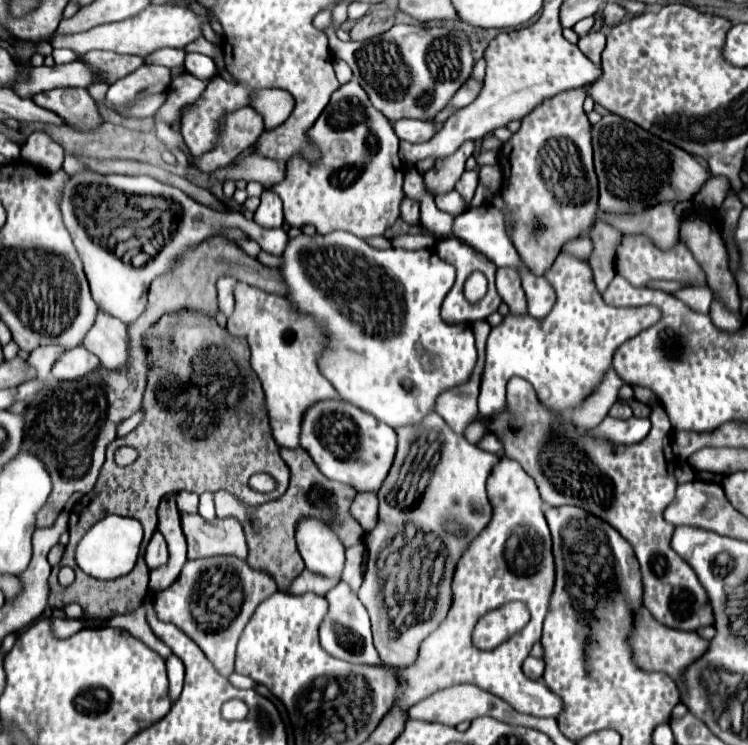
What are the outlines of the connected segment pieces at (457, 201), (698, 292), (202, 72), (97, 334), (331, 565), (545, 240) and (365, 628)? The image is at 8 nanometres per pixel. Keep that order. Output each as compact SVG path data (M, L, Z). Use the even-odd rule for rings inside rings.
M450 190L446 194L434 194L434 202L442 212L448 212L452 216L464 212L464 200L456 190Z
M708 286L704 288L680 288L674 292L676 298L680 298L686 306L692 306L694 310L700 310L700 314L708 314L710 312L710 304L712 304L712 292Z
M186 54L184 70L194 74L200 80L206 80L206 78L212 78L212 74L216 70L216 64L214 64L212 58L208 58L204 54Z
M98 310L96 322L84 336L82 346L96 354L102 366L118 370L128 366L128 332L124 322L112 318L108 312Z
M300 518L296 524L296 544L306 568L322 576L338 576L344 568L344 546L320 518Z
M586 84L582 88L576 90L564 90L564 94L556 94L556 98L548 98L548 102L542 102L540 106L536 106L536 110L532 110L532 114L526 114L520 120L520 130L516 134L512 134L512 138L508 142L502 144L500 150L500 158L498 164L502 168L504 174L504 184L502 184L502 198L508 204L510 210L510 222L512 222L512 244L518 250L522 262L528 266L528 270L536 276L542 276L552 262L556 260L560 248L564 246L564 242L578 238L582 234L586 234L590 230L590 226L594 224L596 218L596 210L598 210L598 182L596 182L596 174L594 174L594 166L592 166L592 138L590 138L590 122L588 116L582 110L582 102L586 98L586 90L592 84ZM556 138L572 138L572 156L580 156L580 170L582 170L582 188L580 188L580 200L572 200L572 202L560 202L548 188L546 182L542 178L540 172L540 150L544 150L544 146L550 140Z
M340 580L340 584L336 584L328 594L328 612L320 624L320 644L322 648L332 654L334 658L346 660L346 662L358 662L358 664L382 664L376 648L372 644L372 630L370 630L370 618L366 608L362 606L362 602L358 600L356 592L344 582Z

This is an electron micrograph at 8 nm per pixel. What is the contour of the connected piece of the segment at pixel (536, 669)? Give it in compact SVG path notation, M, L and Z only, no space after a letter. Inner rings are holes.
M526 658L524 664L522 664L522 672L532 678L532 680L540 680L542 678L542 672L544 672L544 662L542 660L536 660L536 658Z

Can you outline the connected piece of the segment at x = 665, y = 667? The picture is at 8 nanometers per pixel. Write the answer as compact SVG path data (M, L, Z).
M640 608L640 614L636 614L636 622L632 622L630 646L632 646L632 660L636 662L636 666L640 666L640 670L664 672L678 682L682 670L704 654L704 650L708 648L708 640L702 640L696 632L680 632L668 628L656 622L646 608Z

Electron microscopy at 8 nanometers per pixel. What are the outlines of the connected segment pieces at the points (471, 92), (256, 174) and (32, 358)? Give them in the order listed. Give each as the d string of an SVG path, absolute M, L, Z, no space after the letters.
M470 78L458 92L456 92L456 96L452 98L452 106L456 106L456 108L464 108L464 106L468 106L468 104L472 104L474 100L476 100L476 94L480 94L480 90L482 90L482 82L480 80L476 80L476 78Z
M248 154L236 166L230 164L226 168L220 168L220 170L214 172L214 176L218 180L240 180L240 178L244 178L246 182L256 180L264 188L270 188L270 186L276 186L278 182L282 182L284 174L286 174L284 162L262 158L262 156L256 156L256 154Z
M42 346L42 348L36 348L30 352L26 362L28 362L28 366L32 366L36 370L36 380L46 380L46 376L52 370L52 364L60 356L60 352L64 352L62 346Z

